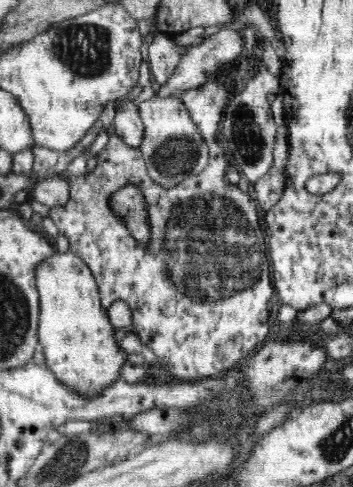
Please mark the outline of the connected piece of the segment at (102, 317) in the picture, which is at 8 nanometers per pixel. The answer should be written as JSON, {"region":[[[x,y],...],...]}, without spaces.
{"region":[[[71,251],[64,254],[53,253],[44,258],[36,270],[36,286],[40,298],[39,325],[37,337],[44,352],[44,365],[55,375],[55,378],[76,389],[82,395],[97,397],[108,385],[120,380],[120,370],[128,355],[118,347],[115,330],[108,320],[108,310],[101,304],[98,285],[89,267]]]}

